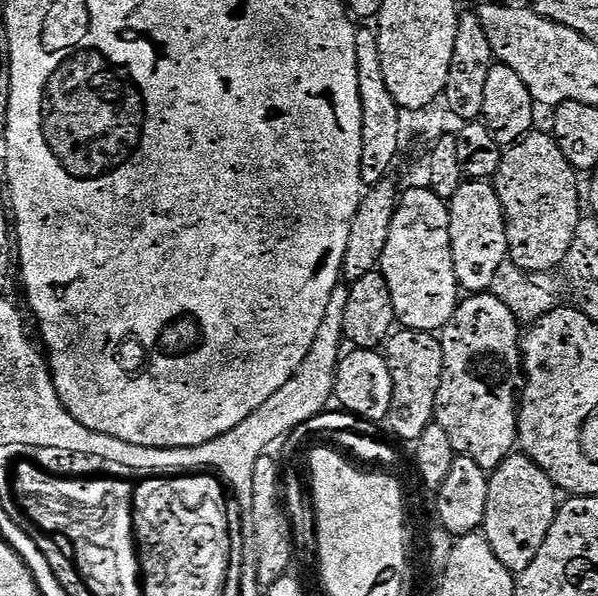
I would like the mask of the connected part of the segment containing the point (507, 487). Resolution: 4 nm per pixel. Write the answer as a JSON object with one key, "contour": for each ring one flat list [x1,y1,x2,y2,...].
{"contour":[[526,454,507,456,490,473,487,513,481,532,497,558,513,574,523,573,533,562,535,551,545,542,555,521,555,495,555,481]]}

